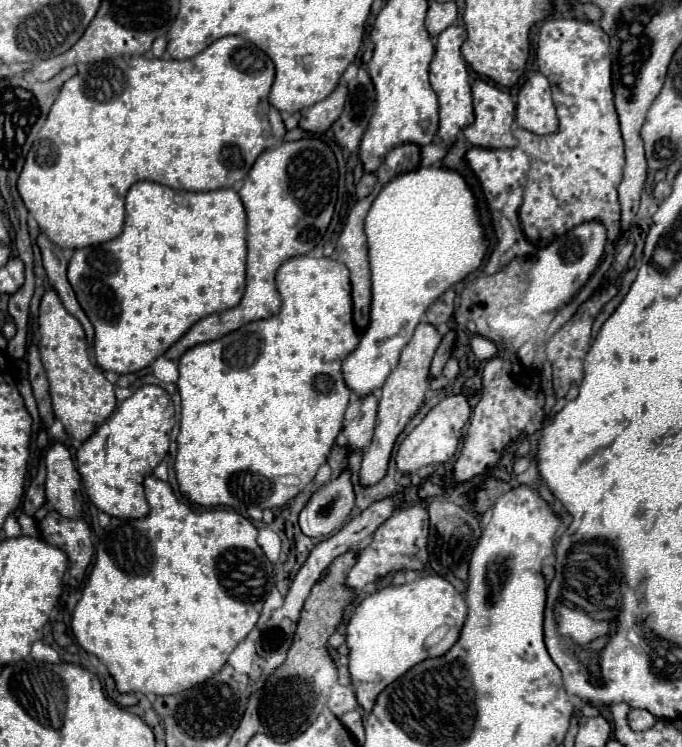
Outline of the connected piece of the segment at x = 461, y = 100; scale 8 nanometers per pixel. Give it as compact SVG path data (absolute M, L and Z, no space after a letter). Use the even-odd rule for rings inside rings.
M452 25L452 27L444 29L438 35L436 53L434 53L432 63L430 63L430 85L432 85L434 93L438 95L438 103L440 103L438 133L442 137L442 143L440 145L430 143L430 145L422 147L422 167L438 165L442 161L442 157L446 155L446 151L450 149L450 145L456 141L458 131L474 121L472 93L470 93L470 83L468 83L468 69L466 69L466 61L464 61L464 57L460 53L460 47L462 47L464 41L466 41L466 29L460 27L460 25Z

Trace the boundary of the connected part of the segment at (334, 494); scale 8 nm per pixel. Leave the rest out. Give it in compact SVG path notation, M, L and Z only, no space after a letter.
M344 469L338 479L328 481L310 497L298 515L298 525L304 535L330 535L334 529L340 529L346 523L356 499L350 475L350 469Z

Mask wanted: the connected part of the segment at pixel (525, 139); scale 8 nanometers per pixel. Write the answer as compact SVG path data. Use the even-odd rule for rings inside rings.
M547 18L540 27L536 59L540 73L544 73L550 81L560 127L556 133L550 135L536 135L524 131L522 127L514 129L518 147L530 157L530 169L526 171L524 201L520 207L522 231L534 247L542 249L552 239L564 235L580 223L600 221L608 231L608 243L614 243L620 235L618 185L622 181L624 169L624 143L618 127L618 115L612 103L610 39L596 23L574 18Z

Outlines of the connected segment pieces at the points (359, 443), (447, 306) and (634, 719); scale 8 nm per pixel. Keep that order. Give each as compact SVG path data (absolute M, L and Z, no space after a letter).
M368 395L362 401L360 413L358 417L344 429L344 435L348 439L348 451L360 451L364 447L368 447L368 443L372 441L372 433L374 433L374 423L376 423L376 409L378 409L378 401L374 395Z
M448 289L440 299L436 299L436 303L432 303L432 307L428 307L426 321L438 327L450 319L452 309L454 309L454 289Z
M632 709L628 713L628 723L634 731L646 731L648 727L652 727L658 719L654 715L650 715L648 711L642 711L642 709Z

